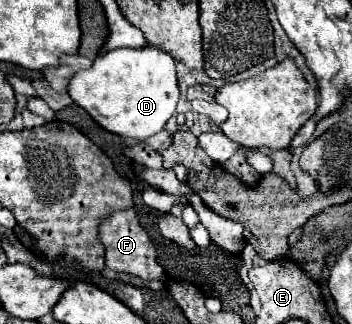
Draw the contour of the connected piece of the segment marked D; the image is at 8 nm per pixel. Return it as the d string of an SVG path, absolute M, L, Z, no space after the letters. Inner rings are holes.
M156 46L138 50L116 48L98 56L92 68L76 72L68 84L68 94L74 104L84 108L92 116L92 120L104 130L124 138L146 140L158 134L176 110L176 62L172 56L168 56Z

